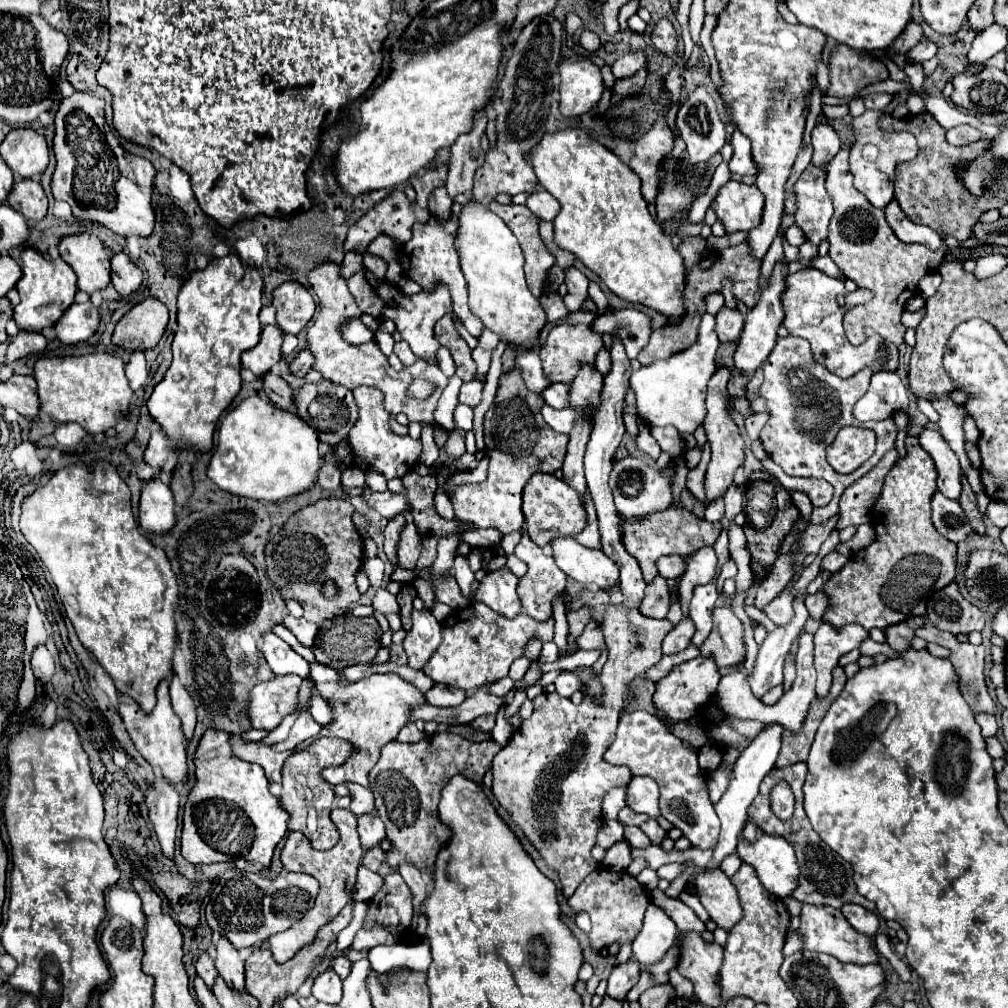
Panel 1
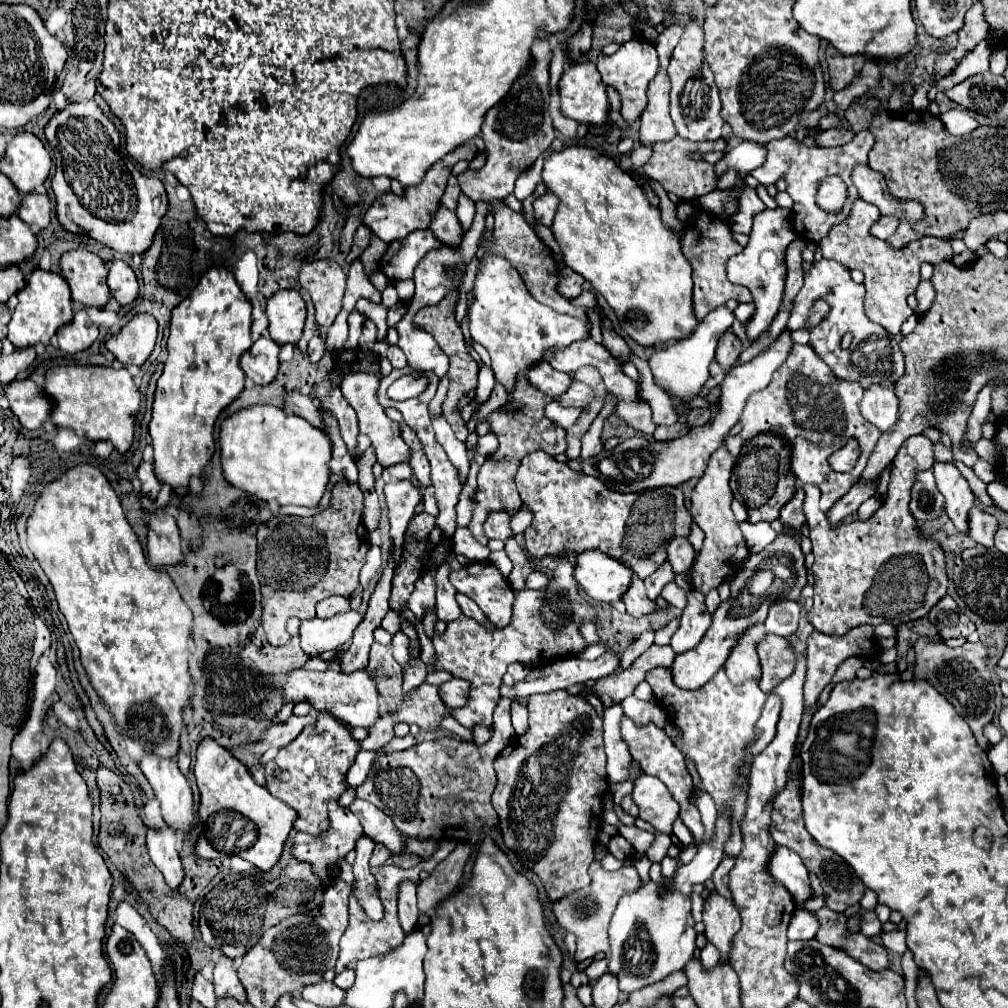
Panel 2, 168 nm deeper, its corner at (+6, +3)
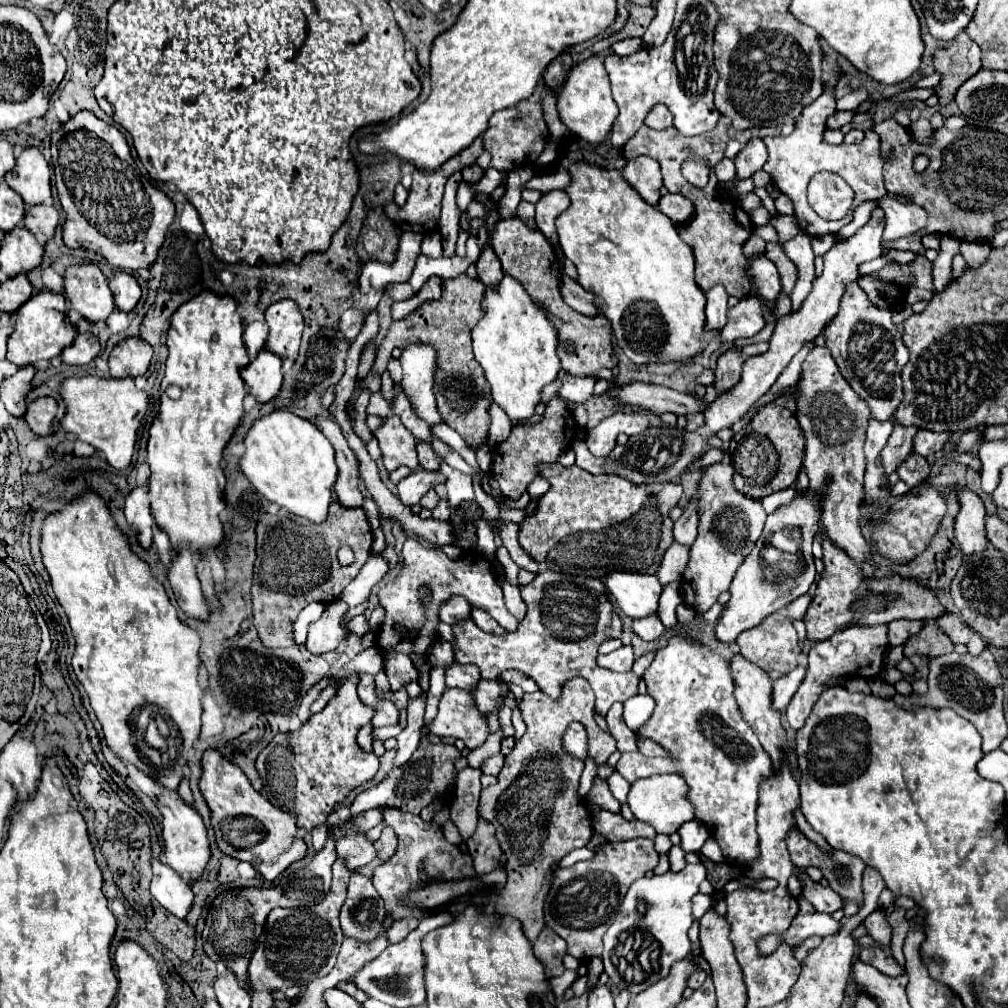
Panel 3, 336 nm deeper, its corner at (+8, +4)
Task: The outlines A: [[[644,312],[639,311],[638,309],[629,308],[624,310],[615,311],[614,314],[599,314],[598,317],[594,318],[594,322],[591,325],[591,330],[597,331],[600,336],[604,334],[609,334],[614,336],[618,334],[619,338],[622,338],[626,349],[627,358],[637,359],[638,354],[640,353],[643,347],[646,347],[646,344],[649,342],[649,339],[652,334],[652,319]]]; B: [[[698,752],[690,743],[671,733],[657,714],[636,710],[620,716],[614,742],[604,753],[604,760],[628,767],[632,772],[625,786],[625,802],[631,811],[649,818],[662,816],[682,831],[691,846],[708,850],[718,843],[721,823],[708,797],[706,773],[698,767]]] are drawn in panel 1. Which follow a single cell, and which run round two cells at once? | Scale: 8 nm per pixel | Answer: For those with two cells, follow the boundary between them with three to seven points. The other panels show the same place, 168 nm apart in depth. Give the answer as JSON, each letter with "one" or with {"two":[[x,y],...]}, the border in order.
{"A":"one","B":{"two":[[632,776],[649,776],[655,782],[658,788],[658,805],[661,815]]}}

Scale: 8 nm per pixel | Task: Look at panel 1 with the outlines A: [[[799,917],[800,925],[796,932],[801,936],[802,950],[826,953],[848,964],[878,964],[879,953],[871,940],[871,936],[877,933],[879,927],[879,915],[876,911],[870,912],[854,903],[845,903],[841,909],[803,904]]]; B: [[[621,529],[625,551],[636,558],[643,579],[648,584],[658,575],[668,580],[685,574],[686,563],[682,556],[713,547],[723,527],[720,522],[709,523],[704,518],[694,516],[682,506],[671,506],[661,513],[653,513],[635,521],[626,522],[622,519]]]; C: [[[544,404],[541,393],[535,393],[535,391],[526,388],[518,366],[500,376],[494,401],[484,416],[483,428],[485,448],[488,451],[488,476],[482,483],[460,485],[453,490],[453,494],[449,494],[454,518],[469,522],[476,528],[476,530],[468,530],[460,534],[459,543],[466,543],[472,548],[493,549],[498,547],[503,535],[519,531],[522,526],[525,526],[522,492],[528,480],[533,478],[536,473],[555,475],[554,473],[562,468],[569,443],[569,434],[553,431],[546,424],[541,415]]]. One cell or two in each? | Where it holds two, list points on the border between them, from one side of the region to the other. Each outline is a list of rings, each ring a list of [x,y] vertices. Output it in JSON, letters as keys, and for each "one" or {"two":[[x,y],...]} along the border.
{"A":{"two":[[841,909],[843,916],[857,931],[870,936]]},"B":{"two":[[681,556],[677,554],[661,556],[655,562],[658,574]]},"C":{"two":[[476,528],[495,528],[502,536]]}}

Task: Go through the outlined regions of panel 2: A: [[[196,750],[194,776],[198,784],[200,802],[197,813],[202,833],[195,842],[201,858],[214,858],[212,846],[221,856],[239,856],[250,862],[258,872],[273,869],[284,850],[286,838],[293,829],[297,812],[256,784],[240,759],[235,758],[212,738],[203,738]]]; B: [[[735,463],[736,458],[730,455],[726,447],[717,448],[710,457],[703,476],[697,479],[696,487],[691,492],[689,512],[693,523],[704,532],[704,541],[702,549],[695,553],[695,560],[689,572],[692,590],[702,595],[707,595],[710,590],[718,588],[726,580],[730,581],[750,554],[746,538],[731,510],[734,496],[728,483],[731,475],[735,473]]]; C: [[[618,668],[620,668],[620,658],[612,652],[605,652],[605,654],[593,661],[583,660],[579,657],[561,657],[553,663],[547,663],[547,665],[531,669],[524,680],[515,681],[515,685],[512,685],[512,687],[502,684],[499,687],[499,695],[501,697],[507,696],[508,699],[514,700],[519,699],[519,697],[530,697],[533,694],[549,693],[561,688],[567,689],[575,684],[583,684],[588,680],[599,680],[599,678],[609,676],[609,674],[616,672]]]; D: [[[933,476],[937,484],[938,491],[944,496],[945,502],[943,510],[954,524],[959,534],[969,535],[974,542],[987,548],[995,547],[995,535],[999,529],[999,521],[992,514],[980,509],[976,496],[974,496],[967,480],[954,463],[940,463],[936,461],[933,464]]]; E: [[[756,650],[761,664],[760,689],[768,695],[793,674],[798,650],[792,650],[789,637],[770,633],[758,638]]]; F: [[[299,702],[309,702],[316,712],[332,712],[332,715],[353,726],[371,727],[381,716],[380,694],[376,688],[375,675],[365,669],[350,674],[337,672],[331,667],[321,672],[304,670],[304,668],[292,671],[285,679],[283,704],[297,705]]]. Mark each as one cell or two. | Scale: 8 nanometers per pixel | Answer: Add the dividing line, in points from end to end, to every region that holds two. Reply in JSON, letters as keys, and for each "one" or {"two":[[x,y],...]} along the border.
{"A":"one","B":"one","C":"one","D":{"two":[[977,504],[968,512],[967,524],[969,534]]},"E":"one","F":"one"}

